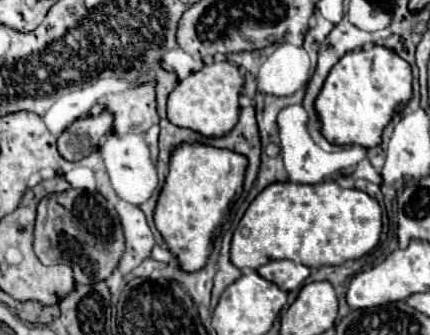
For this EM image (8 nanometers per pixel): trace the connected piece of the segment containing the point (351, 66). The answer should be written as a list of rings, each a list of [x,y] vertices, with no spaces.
[[[370,47],[370,49],[360,49],[360,51],[350,51],[346,53],[328,73],[320,95],[316,97],[316,113],[322,123],[322,135],[334,143],[334,145],[360,145],[364,149],[380,145],[382,129],[388,125],[388,121],[398,113],[400,109],[406,107],[408,99],[412,95],[412,73],[410,65],[400,59],[396,53],[384,49],[384,47]]]

